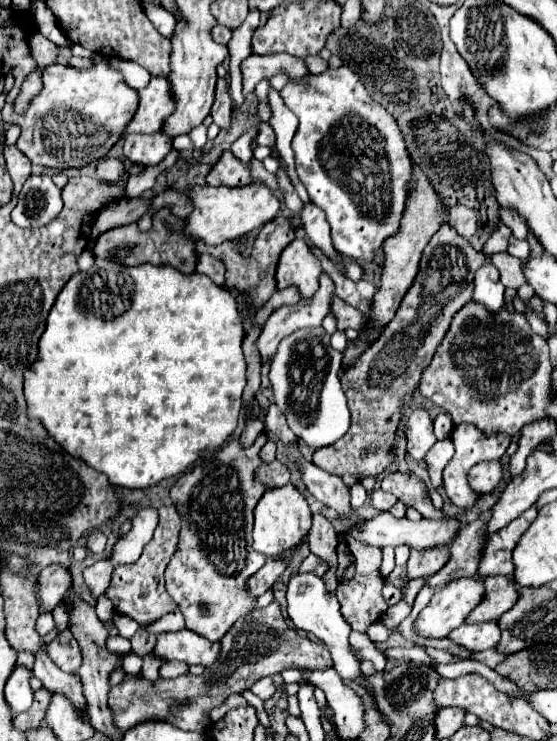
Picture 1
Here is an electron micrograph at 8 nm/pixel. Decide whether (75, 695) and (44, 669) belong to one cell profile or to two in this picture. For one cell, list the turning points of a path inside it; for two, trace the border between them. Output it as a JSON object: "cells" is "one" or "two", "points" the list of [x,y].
{"cells":"one","points":[[58,683]]}

